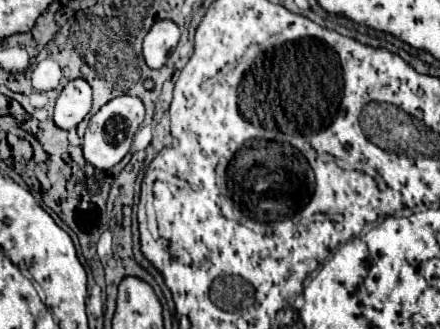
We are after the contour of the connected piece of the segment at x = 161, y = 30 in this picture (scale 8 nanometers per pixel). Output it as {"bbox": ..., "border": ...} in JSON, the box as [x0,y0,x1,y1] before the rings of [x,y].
{"bbox":[143,19,179,69],"border":[[[171,19],[157,21],[145,35],[143,57],[151,69],[159,69],[167,63],[169,53],[179,43],[179,27]]]}

